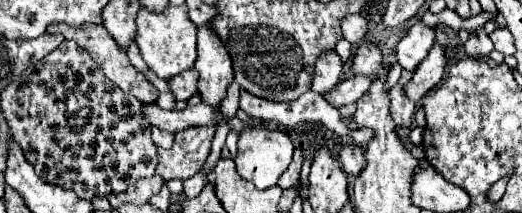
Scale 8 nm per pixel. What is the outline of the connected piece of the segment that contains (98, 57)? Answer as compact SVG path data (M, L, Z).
M50 23L46 33L52 33L52 35L64 35L64 39L72 39L78 43L80 49L86 49L86 53L90 53L90 57L94 59L94 63L102 69L102 73L114 83L118 85L122 91L126 93L132 93L134 97L138 97L138 101L156 101L158 99L158 91L152 87L150 81L146 81L146 77L142 73L138 73L132 63L128 61L126 53L116 45L116 41L110 37L110 33L106 31L104 25L96 25L96 23L90 23L90 25L82 25L82 27L70 27L66 23Z

